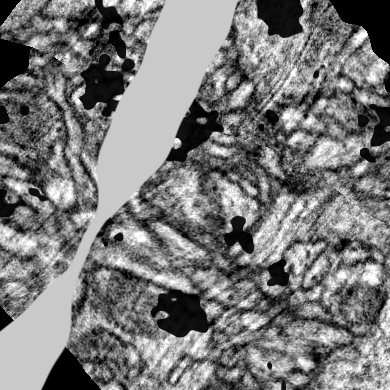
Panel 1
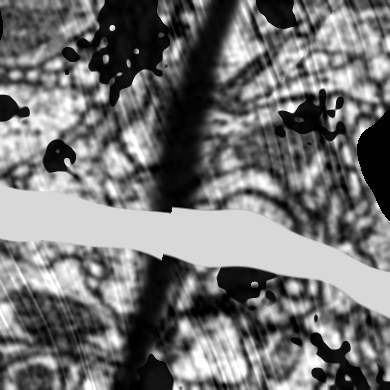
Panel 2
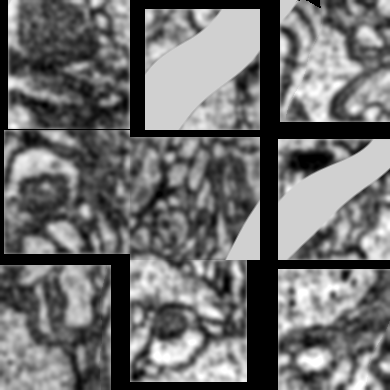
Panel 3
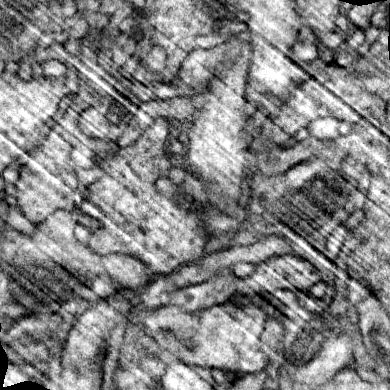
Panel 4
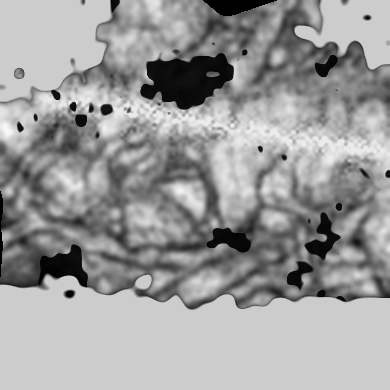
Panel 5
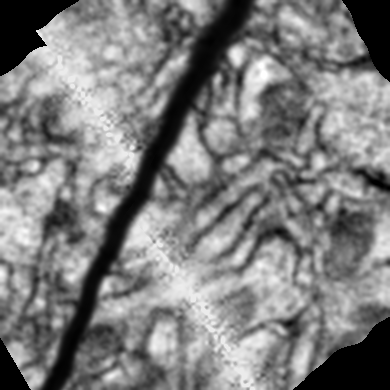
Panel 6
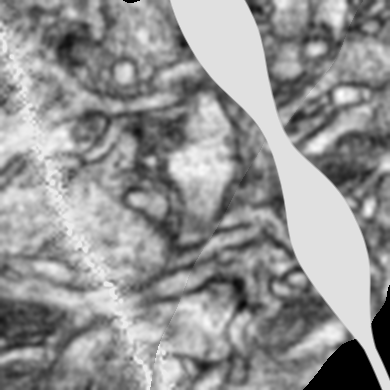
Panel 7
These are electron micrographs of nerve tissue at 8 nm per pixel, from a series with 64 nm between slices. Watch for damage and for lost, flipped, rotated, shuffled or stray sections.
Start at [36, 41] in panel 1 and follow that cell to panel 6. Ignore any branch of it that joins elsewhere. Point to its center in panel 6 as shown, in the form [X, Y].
[57, 320]

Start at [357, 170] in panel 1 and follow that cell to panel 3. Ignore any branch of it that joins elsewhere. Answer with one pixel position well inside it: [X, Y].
[367, 37]

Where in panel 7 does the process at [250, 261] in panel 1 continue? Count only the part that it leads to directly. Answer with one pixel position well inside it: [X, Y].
[206, 161]

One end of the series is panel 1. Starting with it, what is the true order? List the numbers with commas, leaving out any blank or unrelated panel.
1, 5, 6, 7, 4, 2, 3

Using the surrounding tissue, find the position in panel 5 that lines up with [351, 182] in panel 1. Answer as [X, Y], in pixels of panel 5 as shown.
[280, 76]

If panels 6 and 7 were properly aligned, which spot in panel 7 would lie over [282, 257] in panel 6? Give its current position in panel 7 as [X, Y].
[225, 302]

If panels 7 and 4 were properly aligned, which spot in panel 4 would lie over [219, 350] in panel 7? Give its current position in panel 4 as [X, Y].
[252, 360]

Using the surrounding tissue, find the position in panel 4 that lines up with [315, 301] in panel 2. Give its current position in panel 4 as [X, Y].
[333, 301]

